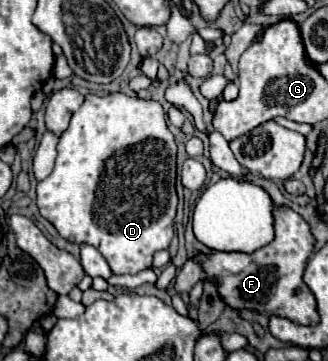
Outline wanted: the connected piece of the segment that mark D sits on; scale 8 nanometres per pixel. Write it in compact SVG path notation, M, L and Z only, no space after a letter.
M114 92L114 94L86 94L84 104L74 112L68 130L60 136L58 142L58 158L56 158L56 166L52 170L52 174L38 182L36 188L36 204L40 214L58 230L58 234L74 244L90 244L94 246L110 264L114 274L138 274L146 268L152 268L152 256L158 250L168 248L172 236L174 236L174 216L176 216L176 206L178 206L178 198L176 198L176 142L172 132L166 126L166 112L162 108L162 104L154 102L154 100L140 100L140 98L130 98L122 92Z

